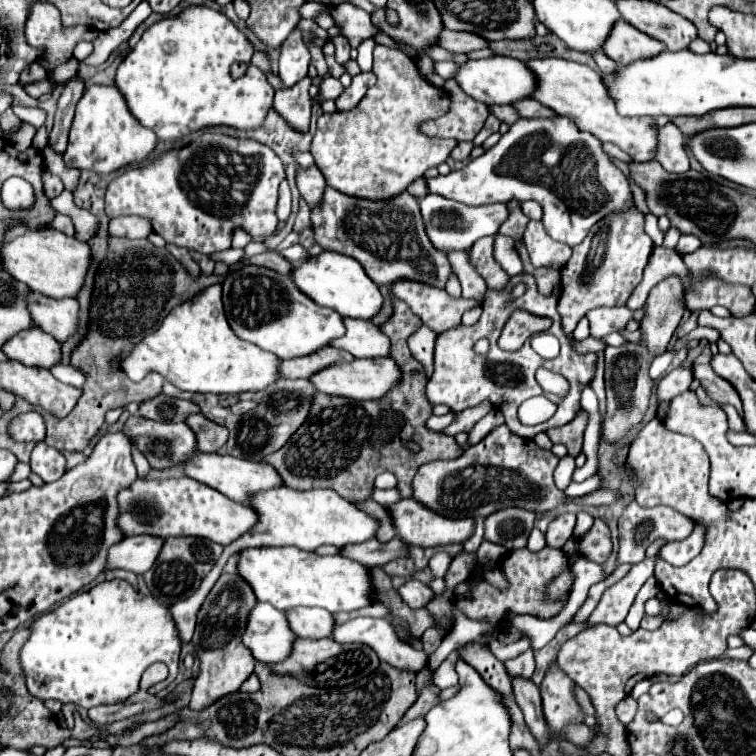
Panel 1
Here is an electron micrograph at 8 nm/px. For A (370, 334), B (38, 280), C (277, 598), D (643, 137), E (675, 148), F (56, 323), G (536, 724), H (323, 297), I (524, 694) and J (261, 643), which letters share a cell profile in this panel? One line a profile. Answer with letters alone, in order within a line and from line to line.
A
B
C
D
E
F
G I
H
J

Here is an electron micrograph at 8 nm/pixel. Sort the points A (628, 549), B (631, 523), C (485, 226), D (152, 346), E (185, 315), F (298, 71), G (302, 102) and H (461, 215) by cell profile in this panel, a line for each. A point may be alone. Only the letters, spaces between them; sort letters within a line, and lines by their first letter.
A B
C H
D E
F
G

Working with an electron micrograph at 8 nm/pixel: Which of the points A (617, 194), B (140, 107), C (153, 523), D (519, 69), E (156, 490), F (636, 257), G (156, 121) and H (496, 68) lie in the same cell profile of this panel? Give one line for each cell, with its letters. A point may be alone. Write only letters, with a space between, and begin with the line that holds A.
A
B G
C E
D H
F

